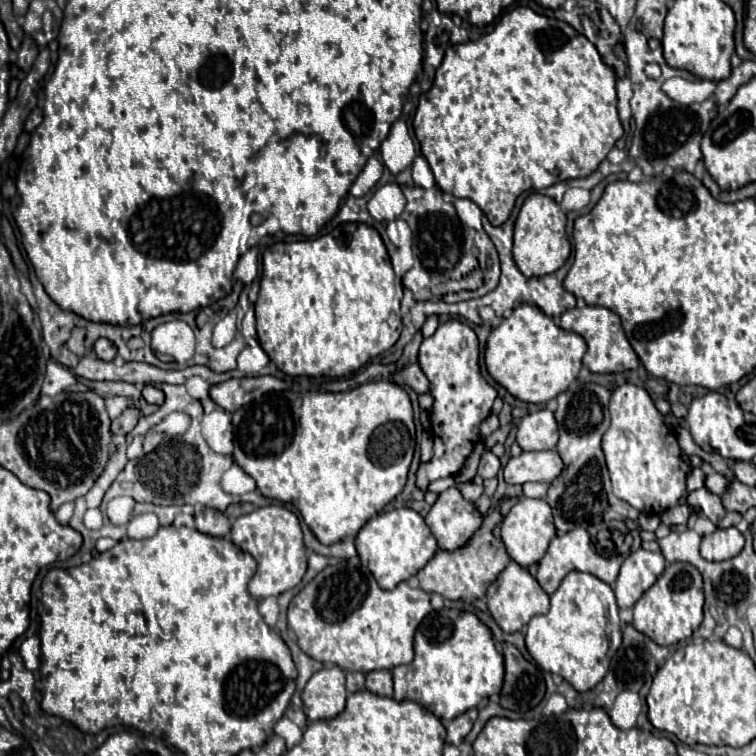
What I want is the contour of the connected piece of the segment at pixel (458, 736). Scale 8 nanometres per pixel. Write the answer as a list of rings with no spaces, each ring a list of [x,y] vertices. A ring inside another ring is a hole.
[[[471,709],[457,718],[453,718],[447,726],[447,738],[445,742],[447,744],[453,744],[453,746],[459,746],[463,742],[463,738],[469,734],[469,730],[472,729],[473,723],[477,719],[478,710]]]

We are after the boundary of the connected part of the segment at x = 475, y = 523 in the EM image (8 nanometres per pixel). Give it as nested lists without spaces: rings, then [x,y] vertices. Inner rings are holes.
[[[459,490],[439,494],[425,520],[441,550],[459,548],[483,522],[477,508],[471,502],[465,502]]]

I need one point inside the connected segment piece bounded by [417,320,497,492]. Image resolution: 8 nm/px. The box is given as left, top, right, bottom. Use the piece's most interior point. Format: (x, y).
(450, 358)

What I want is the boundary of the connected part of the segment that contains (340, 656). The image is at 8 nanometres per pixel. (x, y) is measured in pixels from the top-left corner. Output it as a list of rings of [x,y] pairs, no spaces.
[[[341,560],[335,566],[323,568],[289,604],[289,628],[301,642],[301,650],[321,660],[323,664],[337,664],[349,672],[373,672],[373,670],[393,670],[399,664],[411,664],[413,660],[413,634],[421,620],[433,610],[430,594],[421,588],[411,588],[401,582],[395,590],[383,590],[377,586],[373,574],[363,566],[353,566],[349,560]]]

